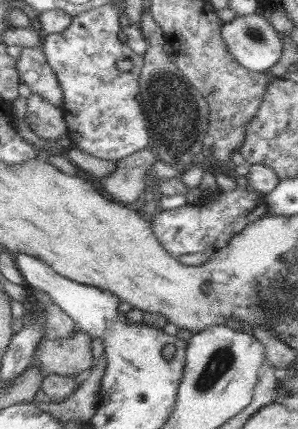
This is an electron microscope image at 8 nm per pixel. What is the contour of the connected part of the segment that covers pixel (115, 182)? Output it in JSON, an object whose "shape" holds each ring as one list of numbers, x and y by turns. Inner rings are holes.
{"shape":[[145,148,143,151,129,156,127,160,119,160,119,162,116,162,118,164,117,170,111,176,102,178,101,182,115,200,137,208,143,202,142,194,148,190,144,170,151,168,152,164,156,161,159,161,157,154,153,154,149,149]]}

